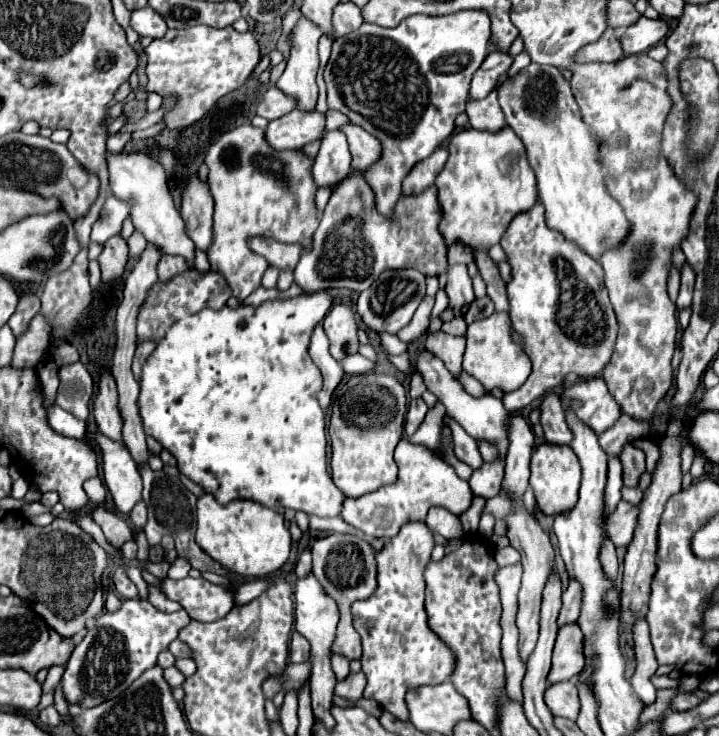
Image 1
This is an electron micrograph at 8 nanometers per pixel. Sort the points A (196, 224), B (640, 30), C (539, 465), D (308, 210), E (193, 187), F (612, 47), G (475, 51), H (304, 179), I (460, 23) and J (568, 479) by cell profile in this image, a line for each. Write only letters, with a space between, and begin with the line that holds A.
A E
B
C J
D H
F
G I

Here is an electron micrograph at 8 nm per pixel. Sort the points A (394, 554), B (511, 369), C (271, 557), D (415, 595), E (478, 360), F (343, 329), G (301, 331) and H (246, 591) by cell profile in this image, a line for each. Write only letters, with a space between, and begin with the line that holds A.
A D
B E
C
F
G
H

